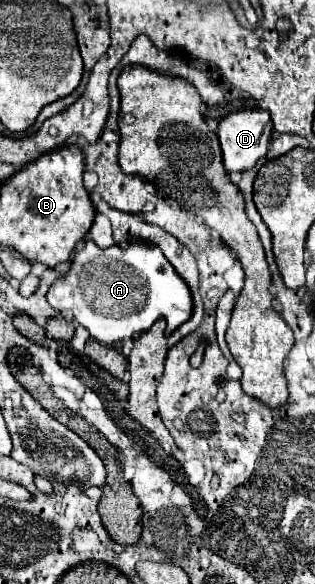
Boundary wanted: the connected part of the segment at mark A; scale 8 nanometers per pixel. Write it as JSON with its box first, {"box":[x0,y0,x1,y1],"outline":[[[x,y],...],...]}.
{"box":[47,239,193,345],"outline":[[[91,239],[85,241],[75,253],[69,273],[51,285],[47,301],[53,309],[69,313],[103,345],[113,345],[145,333],[157,319],[167,321],[167,335],[171,335],[193,315],[189,285],[165,259],[161,249],[143,241],[129,241],[107,249],[97,247]]]}

